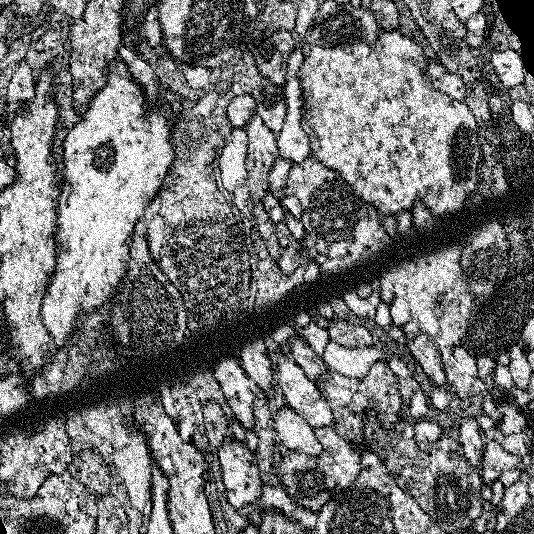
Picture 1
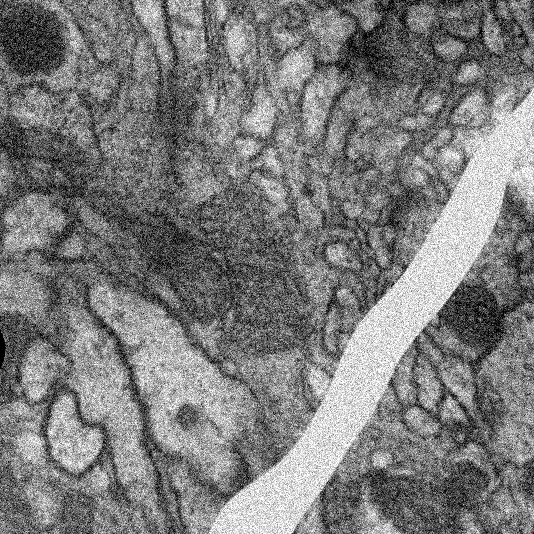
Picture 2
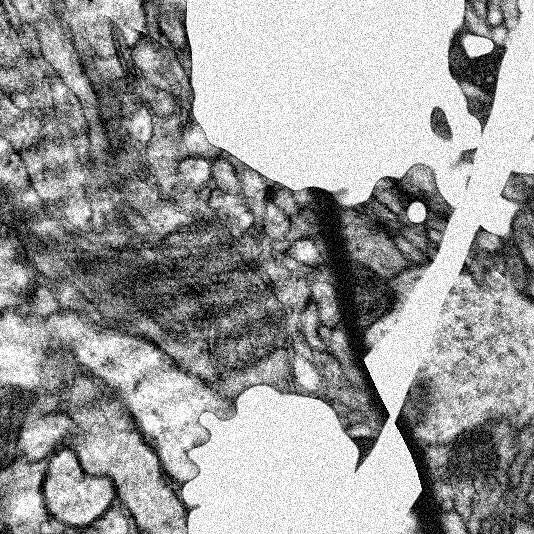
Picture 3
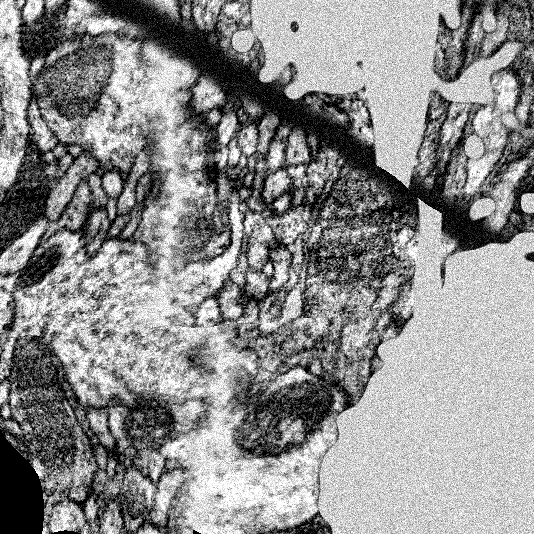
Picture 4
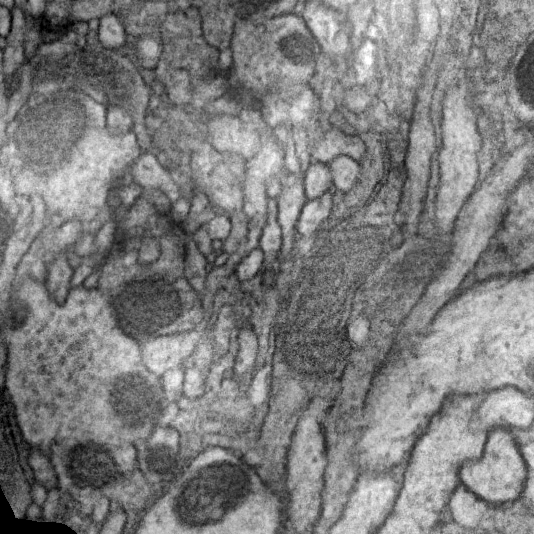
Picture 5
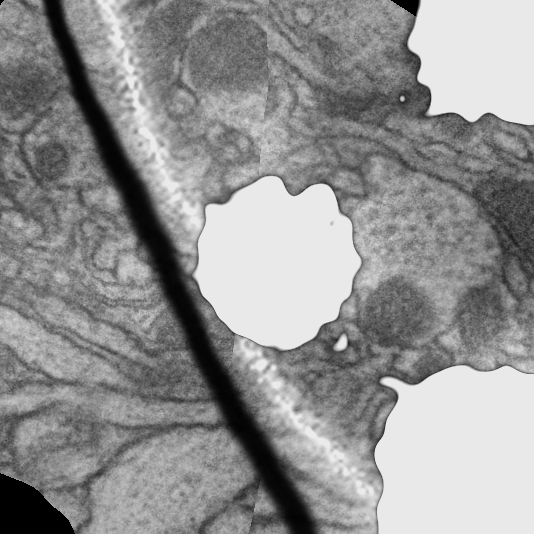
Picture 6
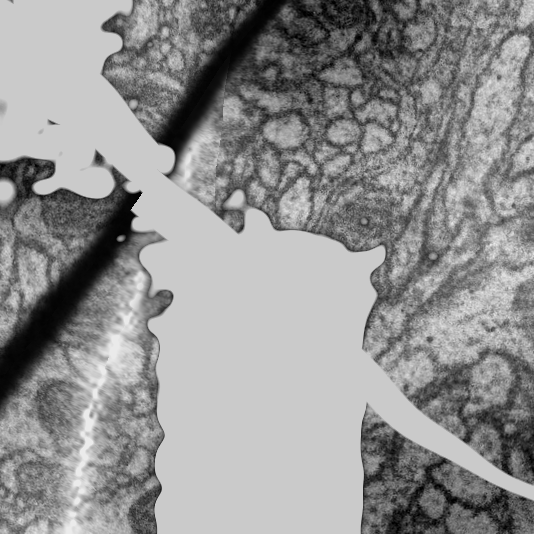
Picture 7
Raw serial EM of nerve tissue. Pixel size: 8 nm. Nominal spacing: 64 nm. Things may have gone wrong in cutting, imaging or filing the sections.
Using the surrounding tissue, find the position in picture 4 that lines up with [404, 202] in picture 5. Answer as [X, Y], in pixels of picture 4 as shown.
[431, 176]

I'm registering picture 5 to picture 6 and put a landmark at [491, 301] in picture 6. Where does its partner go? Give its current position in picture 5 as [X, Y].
[77, 467]

